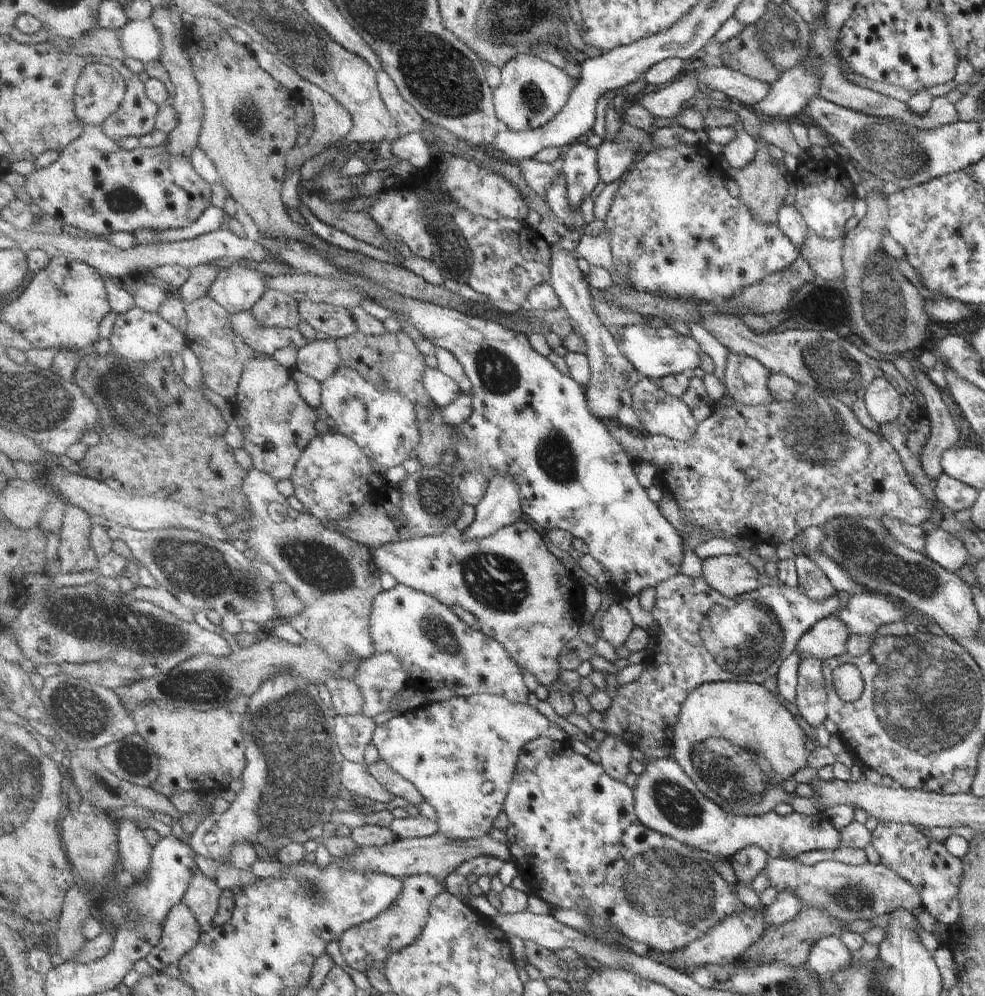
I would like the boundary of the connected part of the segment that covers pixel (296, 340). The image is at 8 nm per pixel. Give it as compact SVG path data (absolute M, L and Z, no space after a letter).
M250 311L231 313L231 328L253 350L268 356L273 356L275 350L281 350L281 348L293 348L293 350L298 351L305 344L309 344L309 340L303 336L303 332L298 327L294 329L263 328Z

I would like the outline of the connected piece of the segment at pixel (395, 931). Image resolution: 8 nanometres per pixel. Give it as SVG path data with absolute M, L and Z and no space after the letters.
M428 874L406 877L404 892L391 908L387 908L372 921L365 921L346 930L338 944L347 968L358 970L368 979L367 972L369 970L385 972L385 966L393 952L406 946L413 946L423 934L423 925L429 918L429 908L431 908L433 898L437 898L441 892L446 890L440 880L439 877Z

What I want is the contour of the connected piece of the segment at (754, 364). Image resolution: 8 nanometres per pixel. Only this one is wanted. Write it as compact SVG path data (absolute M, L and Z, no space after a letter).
M728 352L723 368L723 384L732 401L759 406L773 401L767 390L768 370L754 358Z

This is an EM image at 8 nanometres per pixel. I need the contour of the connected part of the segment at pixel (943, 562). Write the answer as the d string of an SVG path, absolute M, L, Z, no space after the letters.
M926 525L925 528L929 535L926 556L949 572L955 572L963 567L969 559L963 544L938 526Z

